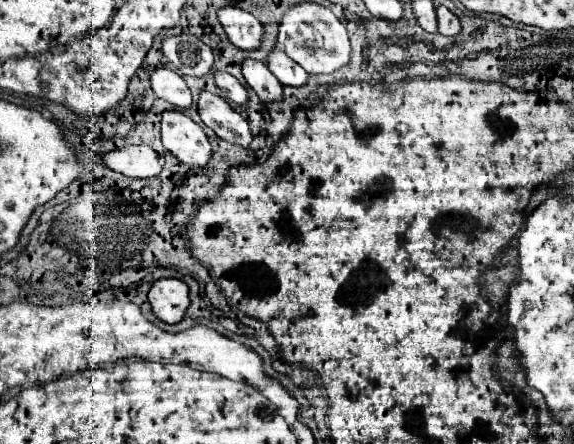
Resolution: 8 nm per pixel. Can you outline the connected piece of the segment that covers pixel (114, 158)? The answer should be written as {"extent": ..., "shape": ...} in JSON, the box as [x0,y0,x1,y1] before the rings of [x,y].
{"extent":[103,146,161,178],"shape":[[[127,146],[103,154],[103,164],[129,178],[151,178],[161,172],[159,154],[149,146]]]}

